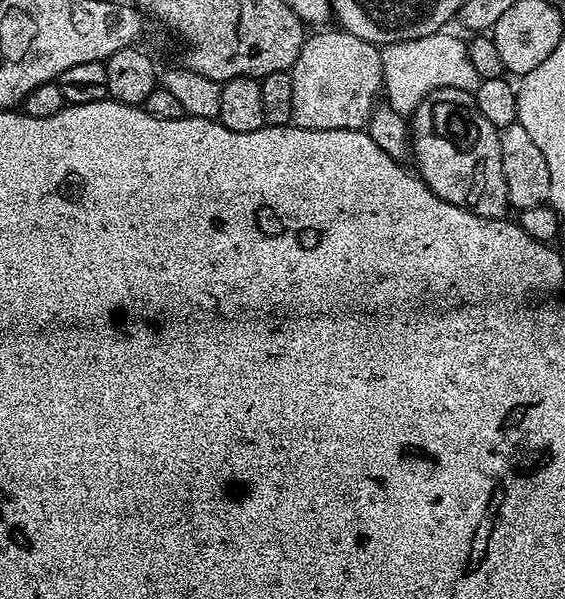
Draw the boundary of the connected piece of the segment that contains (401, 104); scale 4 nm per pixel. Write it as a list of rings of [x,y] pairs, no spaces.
[[[447,32],[380,48],[385,99],[391,110],[407,117],[435,90],[453,87],[474,92],[480,86],[482,78],[469,60],[467,41]]]

